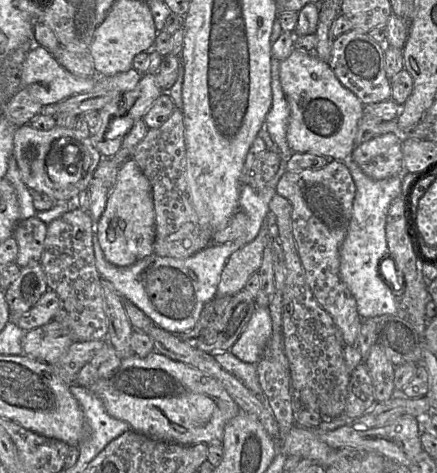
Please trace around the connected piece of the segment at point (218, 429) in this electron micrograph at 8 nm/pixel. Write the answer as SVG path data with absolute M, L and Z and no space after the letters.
M156 351L146 357L133 355L122 359L120 366L109 377L96 381L88 389L101 399L110 416L128 423L131 430L153 439L180 445L222 442L226 423L241 412L216 379Z

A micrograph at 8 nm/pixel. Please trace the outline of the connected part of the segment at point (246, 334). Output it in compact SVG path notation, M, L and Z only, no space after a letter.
M257 306L251 319L230 351L243 362L257 364L272 334L268 307Z

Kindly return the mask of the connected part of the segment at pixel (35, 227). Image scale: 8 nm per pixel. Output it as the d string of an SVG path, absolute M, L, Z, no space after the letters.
M36 215L22 219L16 226L13 237L18 244L18 254L15 263L24 267L31 261L40 261L47 233L44 221Z

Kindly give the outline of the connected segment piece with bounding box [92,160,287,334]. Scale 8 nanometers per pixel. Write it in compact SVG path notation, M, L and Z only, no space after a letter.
M281 160L278 171L263 188L255 190L249 184L242 182L238 210L243 211L248 217L245 233L234 241L222 244L211 243L186 258L176 259L153 253L130 266L116 266L104 256L98 240L97 222L95 222L92 234L93 249L100 275L114 285L122 298L132 302L162 329L172 334L191 331L197 324L204 306L216 296L221 274L229 257L259 234L270 210L269 202L276 193L279 180L286 172L285 161Z

